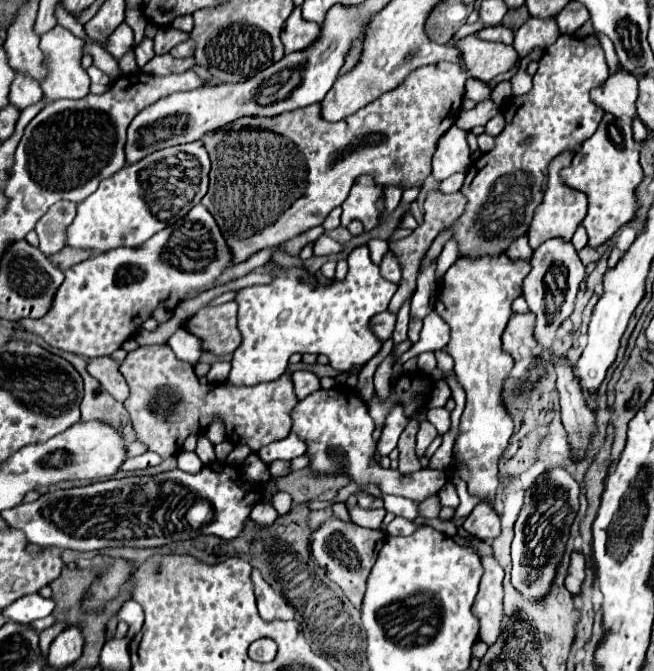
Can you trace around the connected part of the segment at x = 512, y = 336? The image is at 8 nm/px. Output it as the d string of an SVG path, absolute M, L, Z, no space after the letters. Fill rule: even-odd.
M514 314L502 334L502 346L504 352L508 352L514 362L518 362L522 356L522 348L534 348L536 340L532 336L532 328L534 328L534 316L528 314Z

